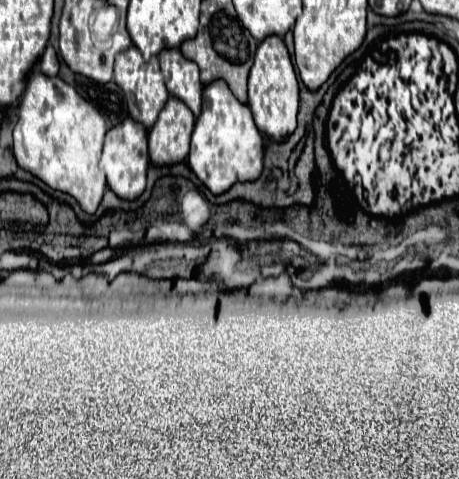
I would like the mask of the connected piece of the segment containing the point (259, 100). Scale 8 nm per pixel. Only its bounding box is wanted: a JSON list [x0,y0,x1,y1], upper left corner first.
[248,35,298,141]

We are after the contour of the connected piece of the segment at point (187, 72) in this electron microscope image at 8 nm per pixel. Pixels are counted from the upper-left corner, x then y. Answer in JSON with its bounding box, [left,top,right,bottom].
[160,49,202,117]

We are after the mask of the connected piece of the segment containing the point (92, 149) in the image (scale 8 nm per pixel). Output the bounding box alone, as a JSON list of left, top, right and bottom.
[14,71,108,213]

